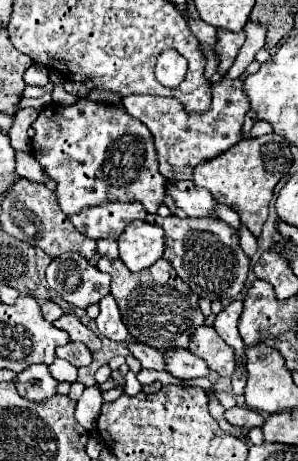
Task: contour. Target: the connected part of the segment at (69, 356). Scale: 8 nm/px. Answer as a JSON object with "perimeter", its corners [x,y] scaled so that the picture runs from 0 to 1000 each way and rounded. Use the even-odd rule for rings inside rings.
{"perimeter":[[[228,742],[221,751],[188,755],[188,772],[228,781],[228,785],[248,790],[255,798],[268,798],[268,794],[295,794],[295,790],[309,785],[309,768],[302,768],[302,759],[295,759],[282,746],[268,746],[268,742]]]}

